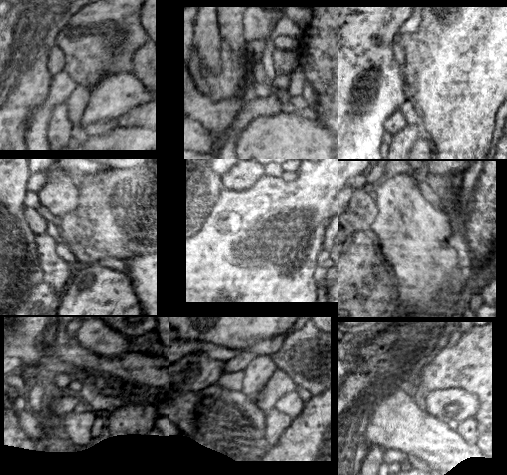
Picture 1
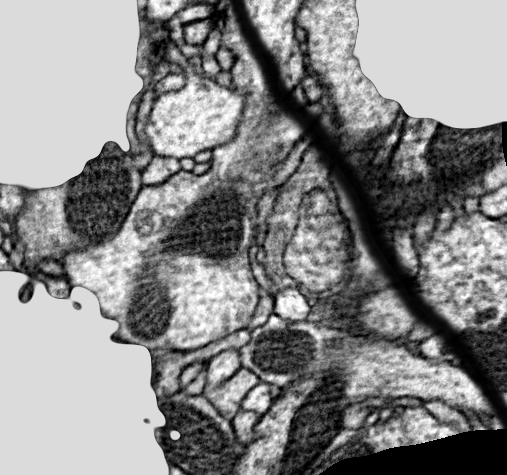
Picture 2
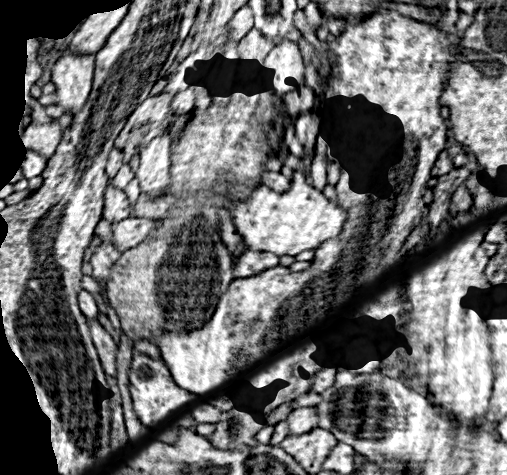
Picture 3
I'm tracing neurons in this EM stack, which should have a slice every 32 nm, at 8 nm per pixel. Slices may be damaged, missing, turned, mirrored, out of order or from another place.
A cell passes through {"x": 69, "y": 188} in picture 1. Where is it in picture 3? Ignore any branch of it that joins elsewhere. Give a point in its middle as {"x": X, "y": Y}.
{"x": 104, "y": 255}

